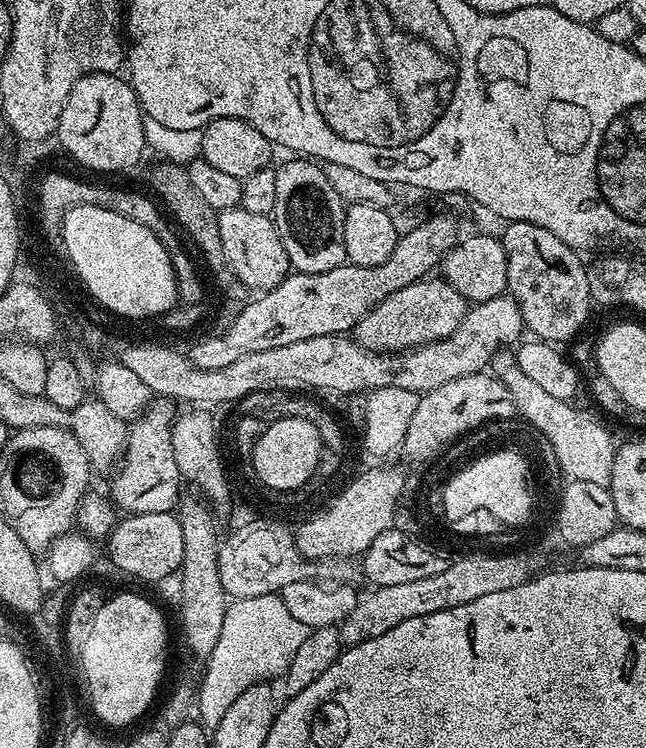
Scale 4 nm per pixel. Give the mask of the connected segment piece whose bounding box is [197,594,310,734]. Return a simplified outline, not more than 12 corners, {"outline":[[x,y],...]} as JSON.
{"outline":[[278,594],[233,599],[198,680],[213,732],[283,677],[308,631]]}

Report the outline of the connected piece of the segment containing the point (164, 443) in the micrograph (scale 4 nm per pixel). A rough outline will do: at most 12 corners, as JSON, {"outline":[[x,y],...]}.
{"outline":[[153,399],[131,425],[111,473],[121,513],[172,512],[171,400]]}

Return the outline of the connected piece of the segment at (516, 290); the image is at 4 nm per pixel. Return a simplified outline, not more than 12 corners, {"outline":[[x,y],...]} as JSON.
{"outline":[[534,222],[503,227],[508,292],[557,346],[594,311],[581,253]]}

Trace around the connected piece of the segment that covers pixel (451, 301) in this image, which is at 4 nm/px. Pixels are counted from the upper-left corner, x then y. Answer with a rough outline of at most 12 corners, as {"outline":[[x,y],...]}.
{"outline":[[443,278],[378,302],[354,339],[405,352],[458,330],[470,304]]}

